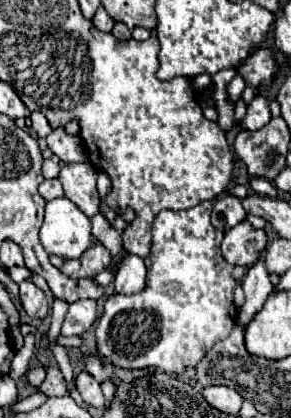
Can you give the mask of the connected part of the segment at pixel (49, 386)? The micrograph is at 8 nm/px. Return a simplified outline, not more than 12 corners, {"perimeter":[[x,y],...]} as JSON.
{"perimeter":[[47,365],[39,391],[47,397],[65,395],[59,367]]}

